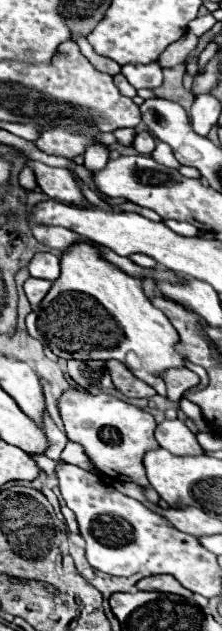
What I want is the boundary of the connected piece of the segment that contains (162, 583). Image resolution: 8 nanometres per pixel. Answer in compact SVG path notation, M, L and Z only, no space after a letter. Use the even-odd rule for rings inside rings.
M156 574L154 576L143 578L136 584L136 586L138 590L170 592L170 594L184 596L184 598L188 598L188 600L194 598L192 592L188 592L178 580L174 580L174 578L166 576L166 574Z

